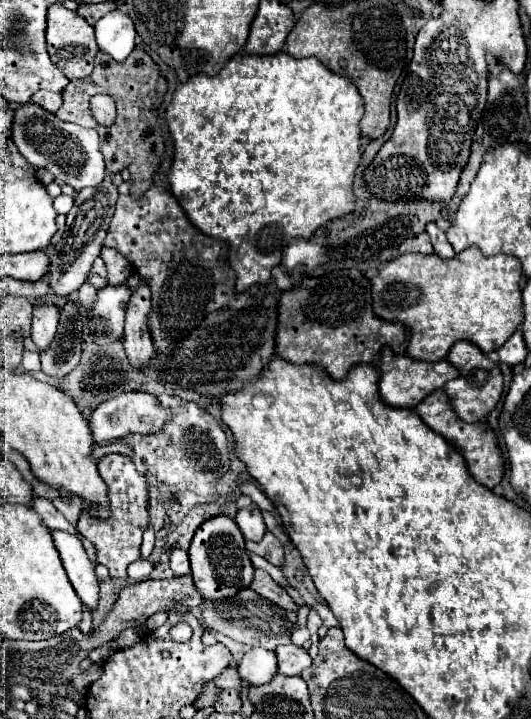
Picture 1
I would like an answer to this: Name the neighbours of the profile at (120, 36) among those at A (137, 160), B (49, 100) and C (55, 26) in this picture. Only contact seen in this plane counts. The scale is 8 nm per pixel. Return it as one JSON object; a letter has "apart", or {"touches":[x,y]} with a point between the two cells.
{"A":{"touches":[112,56]},"B":"apart","C":{"touches":[94,38]}}

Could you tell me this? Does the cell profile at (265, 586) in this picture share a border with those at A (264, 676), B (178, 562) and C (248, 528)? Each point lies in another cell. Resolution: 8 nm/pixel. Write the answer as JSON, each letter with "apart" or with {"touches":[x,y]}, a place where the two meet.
{"A":"apart","B":"apart","C":"apart"}

